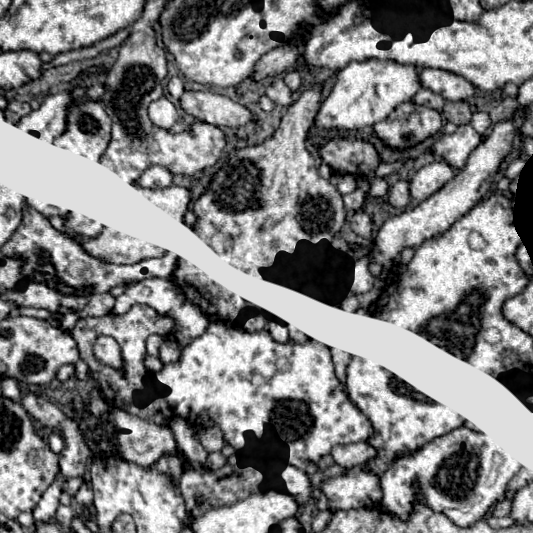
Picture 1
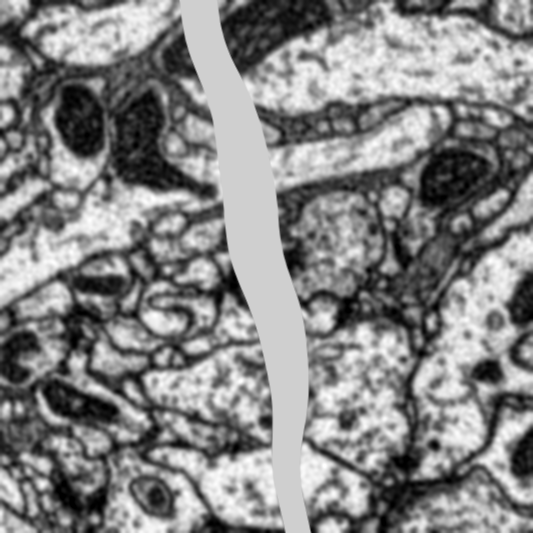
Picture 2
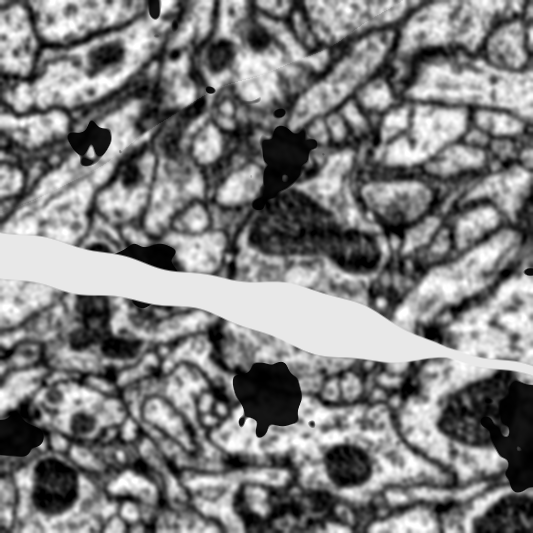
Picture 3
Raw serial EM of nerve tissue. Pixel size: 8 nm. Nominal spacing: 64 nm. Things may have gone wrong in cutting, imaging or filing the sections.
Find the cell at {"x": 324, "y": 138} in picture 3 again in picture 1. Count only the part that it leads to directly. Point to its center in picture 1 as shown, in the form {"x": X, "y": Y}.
{"x": 278, "y": 93}

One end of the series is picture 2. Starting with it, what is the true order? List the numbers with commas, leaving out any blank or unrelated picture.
2, 1, 3

